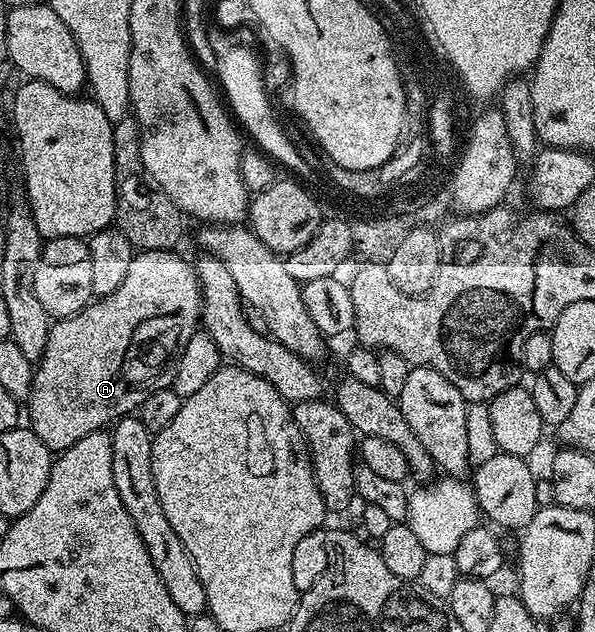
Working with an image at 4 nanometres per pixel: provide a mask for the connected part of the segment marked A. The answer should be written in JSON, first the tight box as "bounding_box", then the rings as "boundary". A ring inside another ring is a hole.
{"bounding_box":[27,250,201,452],"boundary":[[[173,250],[134,253],[131,268],[123,284],[96,300],[70,318],[56,319],[50,325],[47,348],[33,372],[33,387],[27,403],[27,422],[47,444],[51,452],[71,448],[83,436],[105,430],[122,416],[140,411],[149,396],[173,385],[177,361],[181,359],[187,340],[198,333],[201,316],[201,282],[192,261],[180,258]]]}

